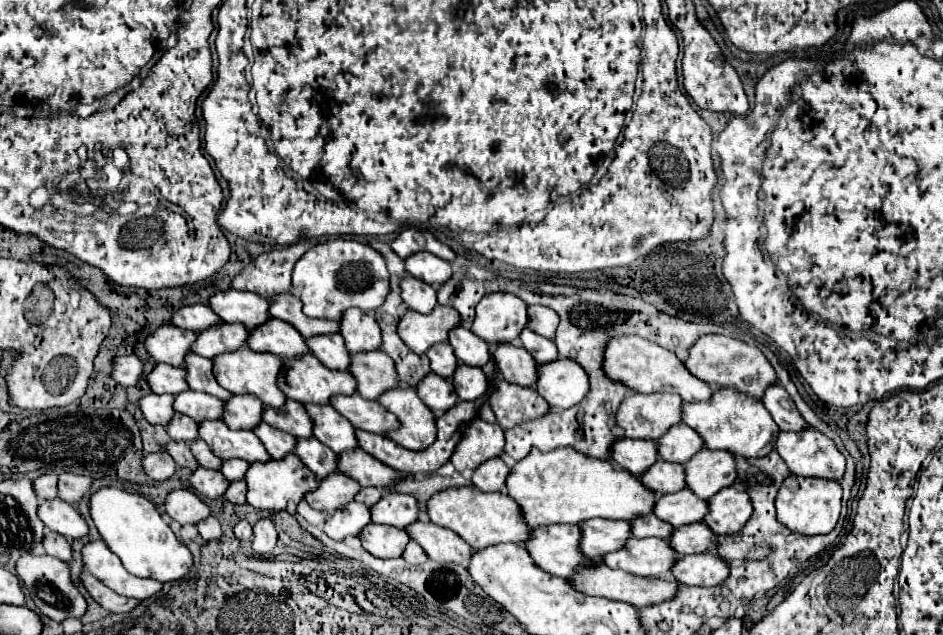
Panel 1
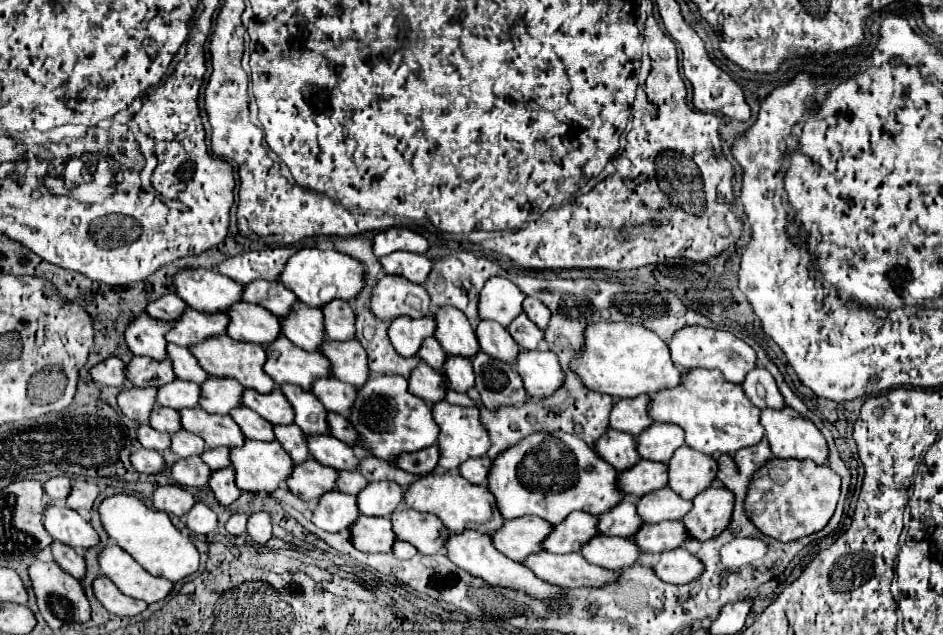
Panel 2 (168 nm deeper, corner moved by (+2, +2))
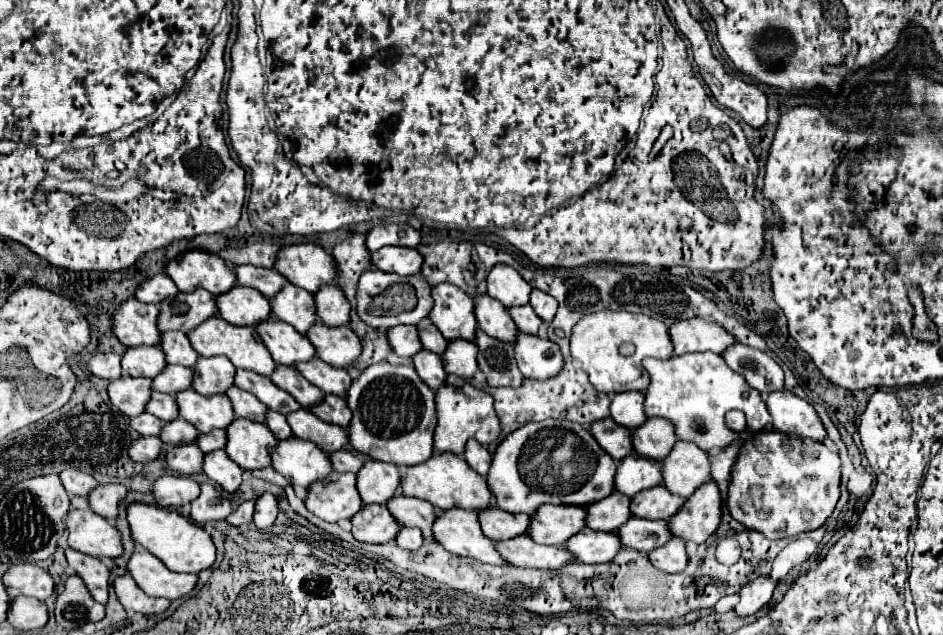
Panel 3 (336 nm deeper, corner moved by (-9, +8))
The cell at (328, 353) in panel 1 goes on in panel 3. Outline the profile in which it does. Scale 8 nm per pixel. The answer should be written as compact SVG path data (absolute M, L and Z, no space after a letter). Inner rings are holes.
M285 284L283 292L277 292L269 302L271 314L295 326L295 330L301 334L305 334L307 328L315 322L315 300L303 288Z

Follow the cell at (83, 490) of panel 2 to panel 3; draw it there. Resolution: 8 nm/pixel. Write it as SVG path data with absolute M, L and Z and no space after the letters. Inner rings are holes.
M103 484L89 494L89 506L103 518L117 518L117 508L125 496L127 488L123 484Z

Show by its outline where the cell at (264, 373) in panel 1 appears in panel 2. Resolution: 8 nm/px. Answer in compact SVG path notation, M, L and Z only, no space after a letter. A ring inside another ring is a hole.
M216 336L216 338L208 338L198 346L190 346L190 352L196 356L196 360L200 362L200 366L206 370L206 374L216 376L216 378L234 378L238 380L244 388L252 388L260 394L268 394L274 390L274 382L272 378L264 372L264 360L266 360L266 350L258 344L250 344L250 342L238 342L224 336Z

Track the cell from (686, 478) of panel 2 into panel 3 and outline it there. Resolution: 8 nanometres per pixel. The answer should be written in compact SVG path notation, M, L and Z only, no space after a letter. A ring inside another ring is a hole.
M677 440L673 450L661 462L663 486L677 496L689 498L695 488L709 480L709 458L695 444Z

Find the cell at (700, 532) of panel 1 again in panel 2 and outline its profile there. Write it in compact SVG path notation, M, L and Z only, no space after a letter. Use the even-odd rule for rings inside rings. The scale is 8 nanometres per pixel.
M660 522L660 524L646 524L634 536L636 544L650 554L662 554L668 550L680 548L690 536L682 522Z

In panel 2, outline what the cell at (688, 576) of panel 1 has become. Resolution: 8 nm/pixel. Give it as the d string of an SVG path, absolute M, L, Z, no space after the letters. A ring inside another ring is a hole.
M684 548L668 550L660 556L660 562L654 566L654 572L660 580L670 584L688 584L704 572L704 564L700 558L690 554Z

